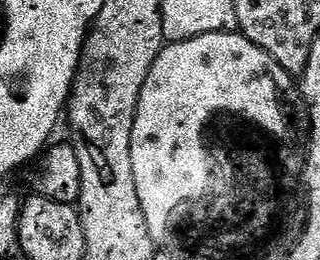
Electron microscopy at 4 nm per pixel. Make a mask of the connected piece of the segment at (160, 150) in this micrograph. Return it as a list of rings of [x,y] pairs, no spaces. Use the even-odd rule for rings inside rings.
[[[207,33],[191,41],[162,47],[159,57],[155,57],[155,65],[151,65],[151,73],[147,73],[147,81],[143,81],[143,93],[139,93],[135,125],[131,129],[131,169],[135,173],[139,205],[143,205],[143,217],[147,217],[147,229],[153,239],[161,239],[161,235],[165,235],[165,219],[169,211],[173,211],[181,199],[189,199],[189,195],[197,195],[197,191],[205,187],[201,123],[205,123],[205,115],[209,115],[209,111],[217,111],[221,107],[229,107],[229,111],[245,111],[245,115],[257,119],[257,123],[269,127],[269,131],[285,135],[291,123],[281,112],[281,95],[277,92],[273,71],[275,65],[271,57],[240,33]]]

